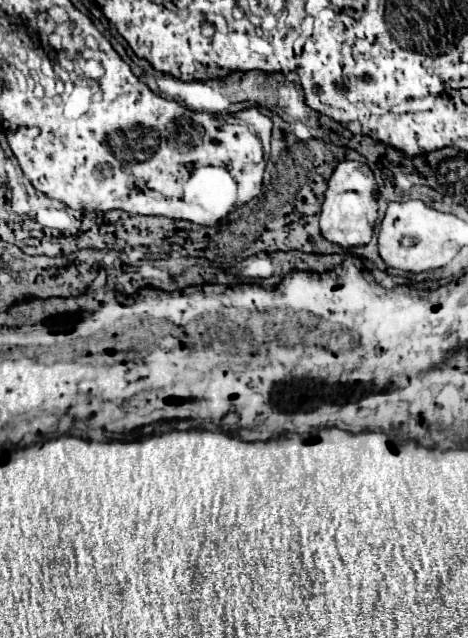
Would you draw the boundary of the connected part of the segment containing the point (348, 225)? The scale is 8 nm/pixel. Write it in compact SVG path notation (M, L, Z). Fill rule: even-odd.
M344 160L336 166L332 178L328 180L326 200L322 204L320 228L322 234L340 244L342 248L368 244L374 236L374 224L378 218L378 186L372 170L364 162Z

